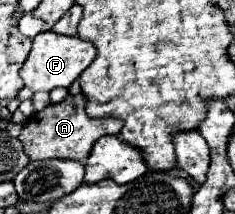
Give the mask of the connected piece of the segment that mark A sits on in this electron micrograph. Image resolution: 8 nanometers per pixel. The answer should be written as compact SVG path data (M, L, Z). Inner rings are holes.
M67 95L61 103L51 103L43 111L35 113L25 125L19 135L23 143L25 155L31 161L37 159L71 159L83 163L93 147L93 143L103 135L119 135L123 121L119 119L91 119L85 113L85 95Z

